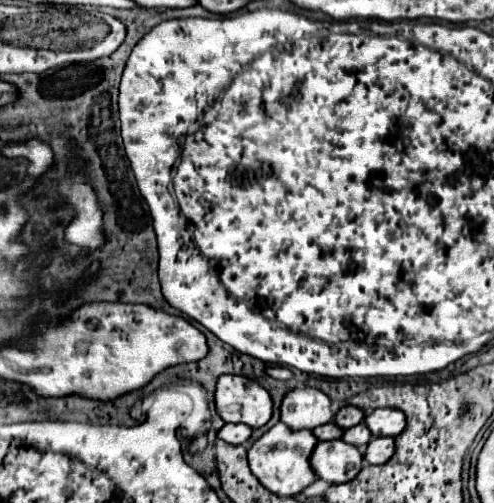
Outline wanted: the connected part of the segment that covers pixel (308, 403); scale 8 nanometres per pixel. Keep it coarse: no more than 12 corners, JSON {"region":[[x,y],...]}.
{"region":[[317,388],[283,398],[281,420],[293,430],[333,422],[331,398]]}

